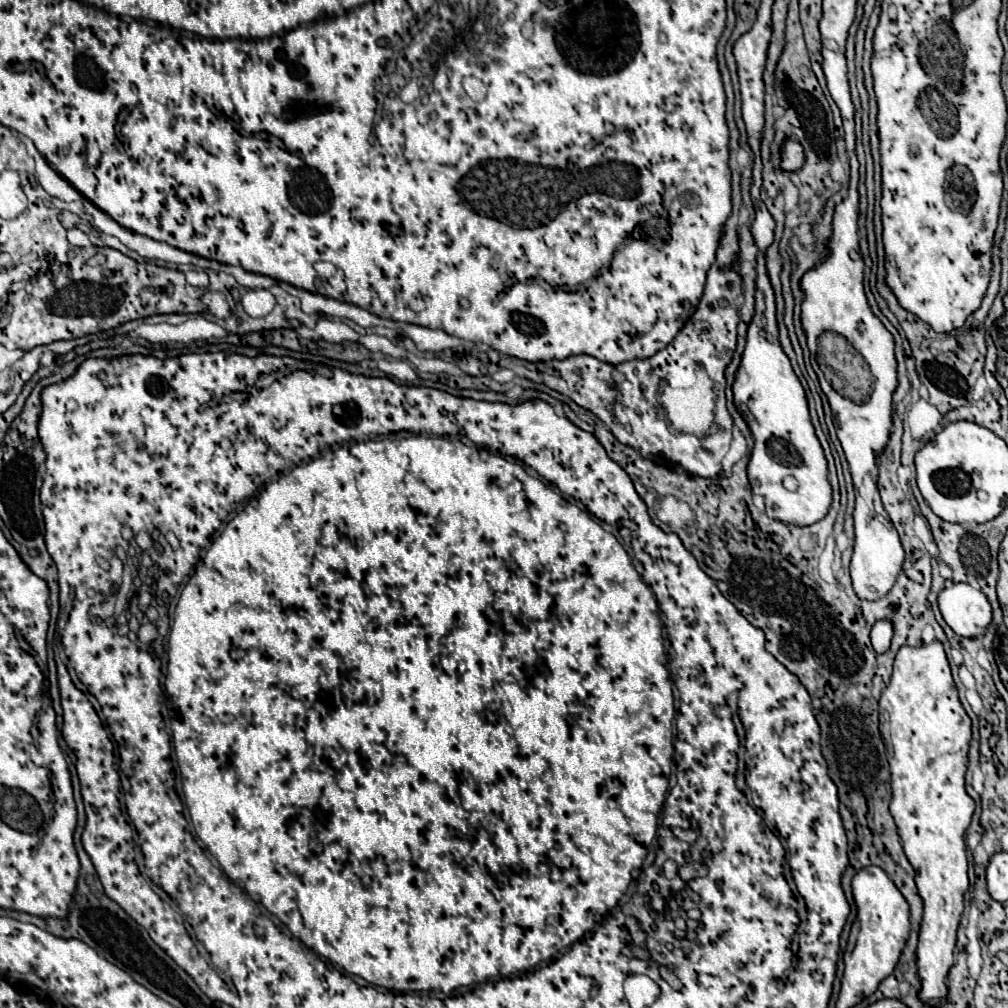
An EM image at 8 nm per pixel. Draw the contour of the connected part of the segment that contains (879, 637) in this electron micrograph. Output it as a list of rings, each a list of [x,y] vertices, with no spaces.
[[[880,621],[872,627],[870,631],[870,639],[872,639],[872,647],[876,653],[886,653],[890,649],[892,643],[892,635],[894,635],[894,627],[890,621]]]

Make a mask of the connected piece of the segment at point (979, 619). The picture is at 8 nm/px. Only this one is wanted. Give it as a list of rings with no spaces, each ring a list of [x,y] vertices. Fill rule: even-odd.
[[[968,583],[944,587],[938,595],[938,607],[944,621],[962,637],[980,637],[992,621],[986,595]]]

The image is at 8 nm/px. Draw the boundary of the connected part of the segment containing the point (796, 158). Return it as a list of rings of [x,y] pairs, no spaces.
[[[788,139],[782,146],[780,167],[784,171],[800,171],[805,161],[805,152],[802,145],[795,140]]]

